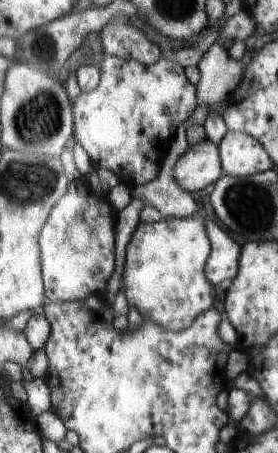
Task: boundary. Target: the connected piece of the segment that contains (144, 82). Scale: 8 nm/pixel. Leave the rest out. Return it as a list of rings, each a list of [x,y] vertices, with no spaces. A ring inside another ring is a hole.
[[[105,56],[100,79],[92,92],[81,92],[72,103],[73,136],[98,169],[110,170],[122,184],[147,184],[158,177],[158,162],[150,158],[152,142],[158,138],[154,126],[186,122],[198,103],[196,86],[186,78],[185,69],[173,58],[160,57],[152,66],[122,62]]]

